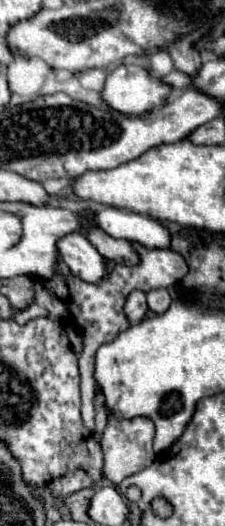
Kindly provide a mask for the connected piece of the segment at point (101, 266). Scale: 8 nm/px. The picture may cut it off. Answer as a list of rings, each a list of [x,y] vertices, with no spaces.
[[[83,234],[63,236],[59,240],[59,254],[61,260],[71,268],[71,272],[85,282],[97,284],[101,282],[101,278],[109,276],[107,260]]]

